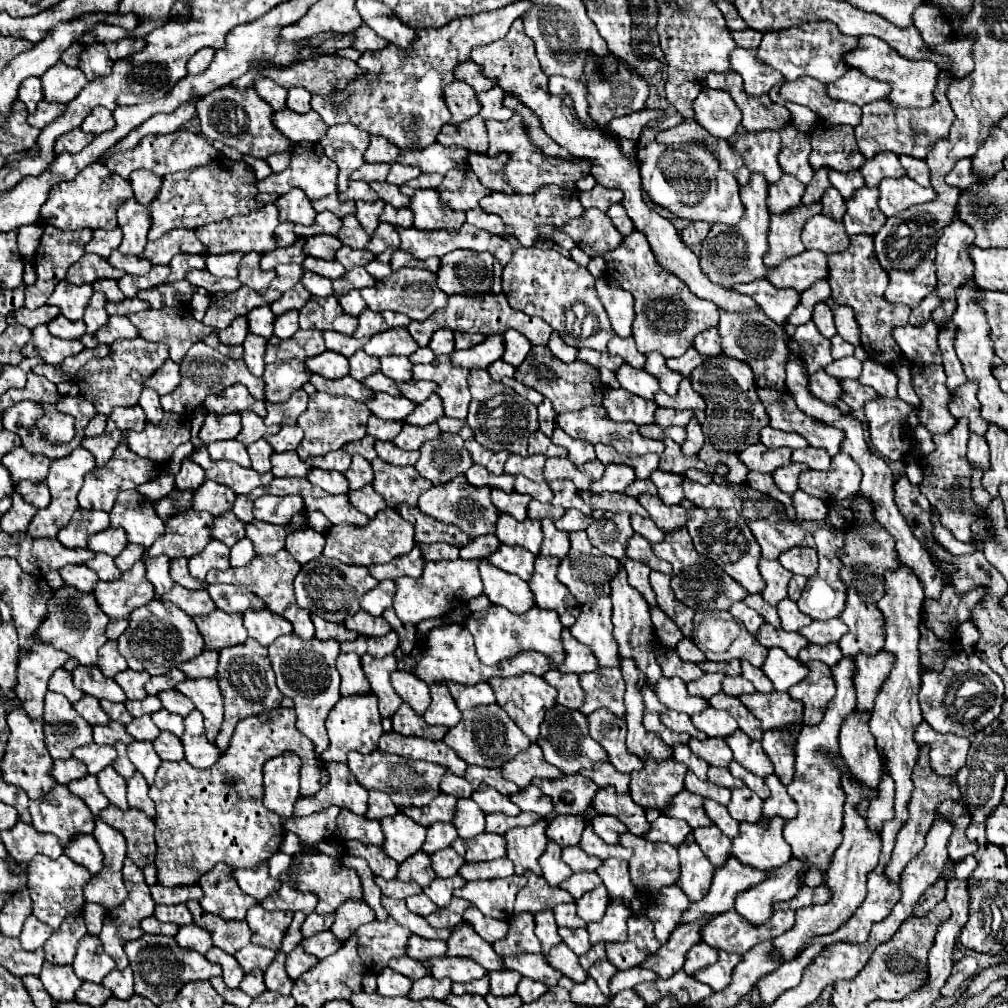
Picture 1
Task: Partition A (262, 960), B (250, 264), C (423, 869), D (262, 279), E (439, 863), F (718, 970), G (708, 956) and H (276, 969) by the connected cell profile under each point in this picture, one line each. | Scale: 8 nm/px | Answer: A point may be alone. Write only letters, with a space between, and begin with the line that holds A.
A
B D
C
E
F
G
H

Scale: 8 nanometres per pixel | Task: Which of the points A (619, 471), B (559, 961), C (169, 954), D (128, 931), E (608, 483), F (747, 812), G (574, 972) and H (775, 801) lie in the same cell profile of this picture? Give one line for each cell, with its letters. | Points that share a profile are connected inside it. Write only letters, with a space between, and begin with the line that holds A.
A E
B G
C
D
F
H

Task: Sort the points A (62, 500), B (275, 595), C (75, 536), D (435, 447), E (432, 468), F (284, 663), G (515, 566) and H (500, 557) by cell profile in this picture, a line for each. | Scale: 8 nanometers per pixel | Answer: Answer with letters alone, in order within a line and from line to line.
A
B
C
D E
F
G H

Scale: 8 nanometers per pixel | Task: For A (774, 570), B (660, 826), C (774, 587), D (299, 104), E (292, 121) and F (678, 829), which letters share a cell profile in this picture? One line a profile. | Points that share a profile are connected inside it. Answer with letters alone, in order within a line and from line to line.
A C
B F
D
E

